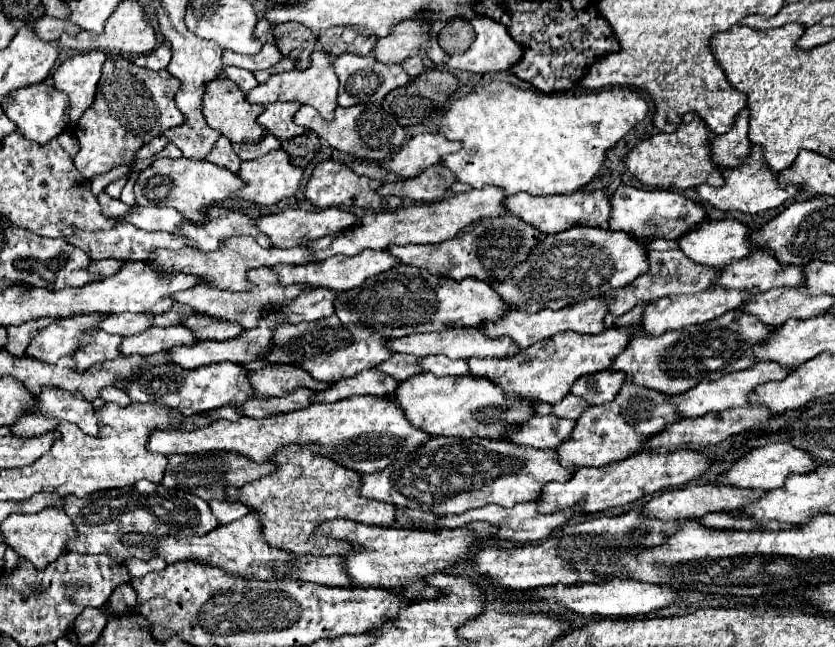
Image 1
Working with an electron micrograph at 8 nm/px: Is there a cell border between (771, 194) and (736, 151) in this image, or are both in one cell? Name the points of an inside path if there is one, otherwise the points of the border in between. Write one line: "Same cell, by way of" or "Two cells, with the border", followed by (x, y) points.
Two cells, with the border (721, 168), (729, 169), (741, 165), (744, 162), (744, 159), (746, 159), (746, 157), (748, 156), (748, 153), (750, 152), (751, 144)

